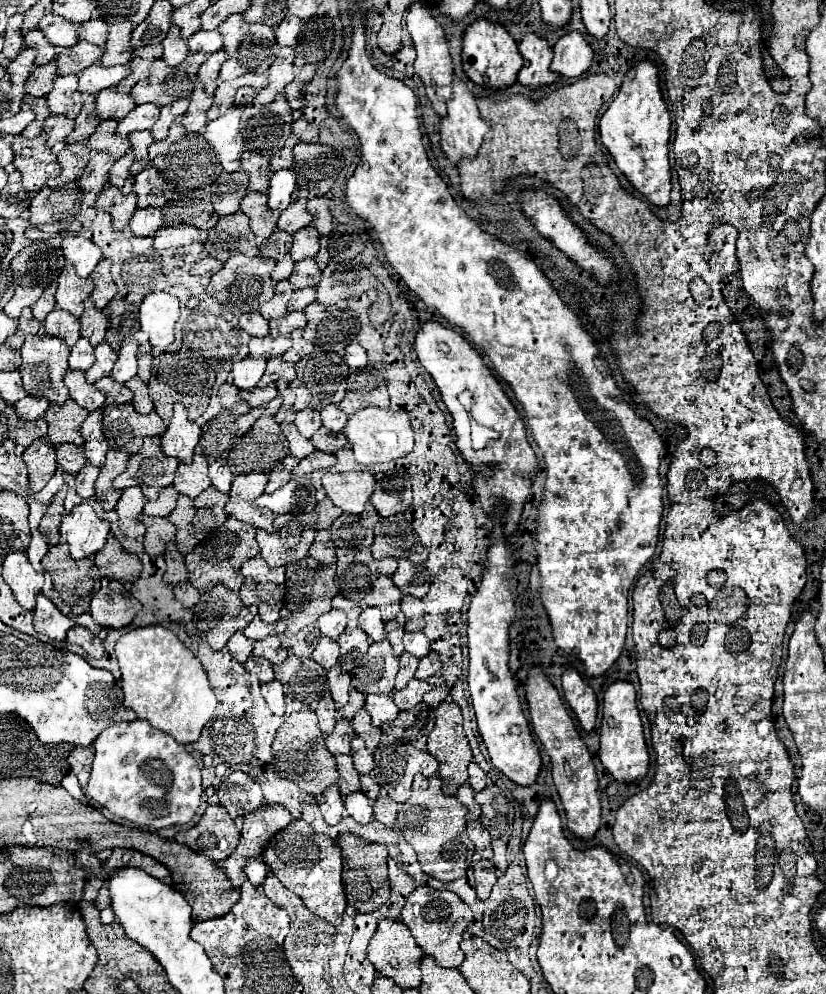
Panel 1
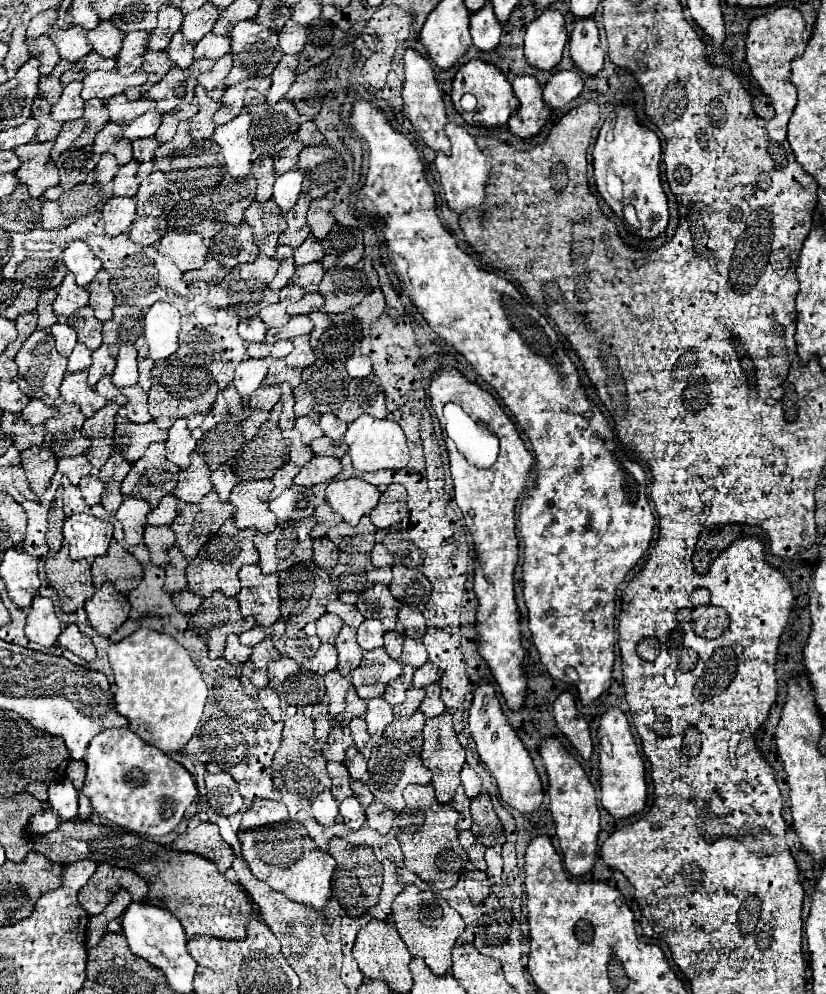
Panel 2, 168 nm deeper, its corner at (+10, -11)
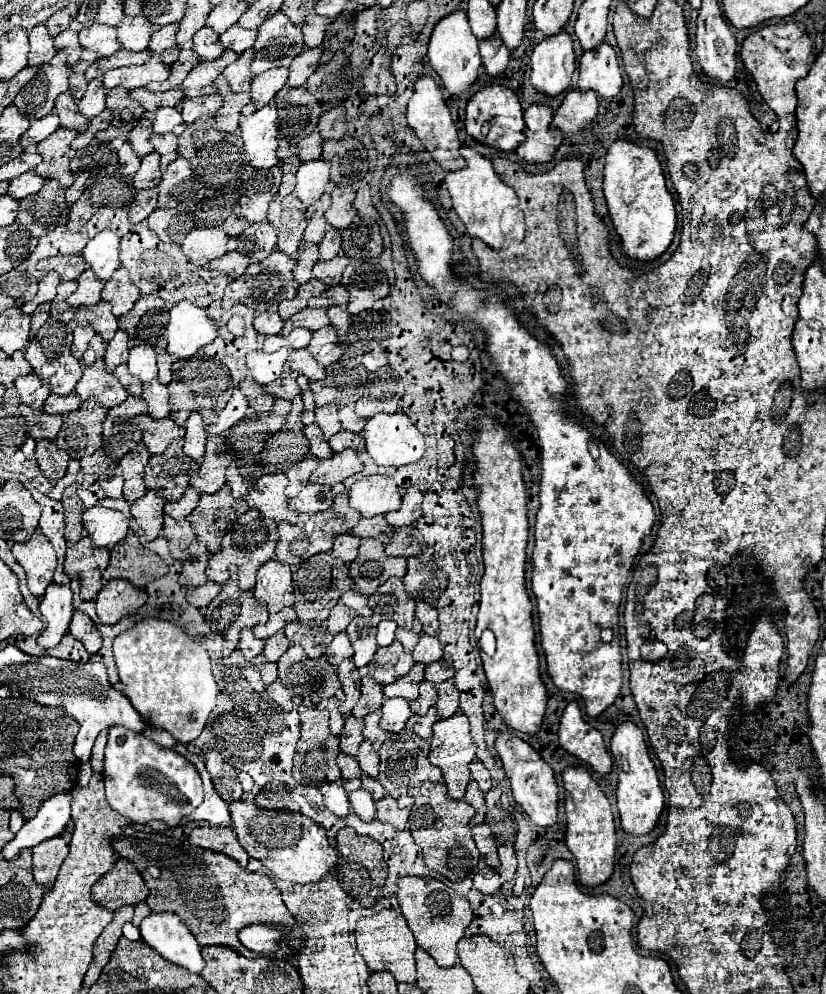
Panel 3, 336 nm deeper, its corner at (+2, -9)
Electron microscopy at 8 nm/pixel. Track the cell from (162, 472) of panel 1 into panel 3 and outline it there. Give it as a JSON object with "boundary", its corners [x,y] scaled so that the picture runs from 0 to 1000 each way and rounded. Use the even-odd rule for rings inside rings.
{"boundary":[[[214,442],[209,444],[200,456],[195,458],[185,458],[183,464],[178,466],[178,472],[176,472],[176,484],[178,484],[178,490],[190,494],[200,504],[214,504],[222,500],[224,492],[229,490],[229,480],[236,478],[241,474],[241,464],[226,460],[222,456],[222,442]]]}

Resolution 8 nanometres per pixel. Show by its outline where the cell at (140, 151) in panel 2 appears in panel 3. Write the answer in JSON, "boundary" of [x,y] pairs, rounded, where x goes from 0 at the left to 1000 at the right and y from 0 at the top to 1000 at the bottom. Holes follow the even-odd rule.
{"boundary":[[[188,134],[183,138],[183,144],[188,148],[188,152],[195,156],[195,168],[200,170],[205,164],[209,164],[217,154],[214,154],[214,138],[209,134]]]}

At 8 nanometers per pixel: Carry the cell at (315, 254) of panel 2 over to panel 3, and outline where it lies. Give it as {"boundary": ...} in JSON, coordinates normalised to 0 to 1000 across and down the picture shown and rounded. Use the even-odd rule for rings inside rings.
{"boundary":[[[398,228],[398,232],[393,234],[386,251],[389,251],[389,263],[403,261],[413,251],[413,232],[406,230],[406,228]]]}

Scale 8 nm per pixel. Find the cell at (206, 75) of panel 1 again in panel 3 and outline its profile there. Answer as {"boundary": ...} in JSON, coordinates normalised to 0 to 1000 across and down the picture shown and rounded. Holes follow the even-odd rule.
{"boundary":[[[299,49],[294,55],[289,55],[289,59],[285,63],[280,63],[270,75],[275,77],[280,90],[285,92],[301,92],[304,90],[304,79],[309,77],[301,67],[306,63],[306,57],[309,57],[309,51],[306,49]]]}

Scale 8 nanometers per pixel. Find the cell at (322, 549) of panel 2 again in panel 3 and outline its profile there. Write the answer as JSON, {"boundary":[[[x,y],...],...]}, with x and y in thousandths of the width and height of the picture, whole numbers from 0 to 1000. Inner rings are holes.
{"boundary":[[[415,536],[406,542],[406,548],[401,552],[403,560],[410,560],[415,564],[427,564],[432,560],[432,552],[437,548],[435,540],[427,540],[425,536]]]}

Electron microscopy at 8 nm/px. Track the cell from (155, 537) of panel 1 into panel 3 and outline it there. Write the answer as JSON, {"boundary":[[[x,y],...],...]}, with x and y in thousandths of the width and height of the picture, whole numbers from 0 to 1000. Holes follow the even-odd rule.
{"boundary":[[[202,518],[200,528],[197,528],[197,540],[205,544],[205,552],[212,562],[219,562],[219,564],[229,562],[229,548],[236,542],[236,534],[229,522],[214,524]]]}

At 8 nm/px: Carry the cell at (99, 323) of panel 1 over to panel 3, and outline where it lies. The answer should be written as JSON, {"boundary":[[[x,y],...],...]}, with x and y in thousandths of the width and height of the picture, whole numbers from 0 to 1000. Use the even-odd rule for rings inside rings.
{"boundary":[[[120,303],[110,309],[96,309],[96,311],[108,311],[110,313],[110,323],[98,323],[98,319],[93,319],[96,327],[110,327],[122,339],[125,343],[134,343],[139,333],[144,331],[142,327],[142,319],[134,315],[134,305],[130,303]]]}

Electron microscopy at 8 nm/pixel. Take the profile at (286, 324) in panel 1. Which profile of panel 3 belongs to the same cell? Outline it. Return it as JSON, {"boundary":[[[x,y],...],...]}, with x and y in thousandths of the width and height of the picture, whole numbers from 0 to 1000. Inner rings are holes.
{"boundary":[[[367,311],[362,315],[357,315],[352,319],[357,329],[374,329],[374,331],[389,331],[398,327],[398,319],[396,319],[396,311]]]}

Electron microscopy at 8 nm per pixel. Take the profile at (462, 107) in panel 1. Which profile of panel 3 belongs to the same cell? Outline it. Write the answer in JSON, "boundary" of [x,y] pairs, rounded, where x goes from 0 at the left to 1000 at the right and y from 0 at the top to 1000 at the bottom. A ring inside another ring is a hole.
{"boundary":[[[561,146],[558,156],[565,162],[565,168],[541,174],[539,184],[548,202],[548,210],[565,228],[565,236],[570,240],[582,240],[599,253],[614,251],[619,244],[631,242],[636,236],[636,224],[633,214],[626,208],[623,192],[604,180],[604,176],[597,172],[594,162],[573,152],[573,148]]]}

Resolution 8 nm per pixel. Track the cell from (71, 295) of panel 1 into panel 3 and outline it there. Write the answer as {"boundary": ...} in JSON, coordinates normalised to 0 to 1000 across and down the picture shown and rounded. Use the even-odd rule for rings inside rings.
{"boundary":[[[110,271],[100,273],[100,277],[96,279],[96,289],[91,295],[84,297],[84,307],[88,309],[98,309],[98,307],[115,307],[122,301],[122,291],[125,291],[125,283],[120,283],[115,279],[115,275]]]}

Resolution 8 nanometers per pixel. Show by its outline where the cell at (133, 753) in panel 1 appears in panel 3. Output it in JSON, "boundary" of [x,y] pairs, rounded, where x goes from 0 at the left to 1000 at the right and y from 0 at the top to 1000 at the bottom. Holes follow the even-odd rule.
{"boundary":[[[149,729],[132,733],[125,782],[132,810],[142,818],[156,822],[161,828],[192,824],[205,832],[214,832],[222,822],[246,808],[246,788],[241,776],[229,764]]]}

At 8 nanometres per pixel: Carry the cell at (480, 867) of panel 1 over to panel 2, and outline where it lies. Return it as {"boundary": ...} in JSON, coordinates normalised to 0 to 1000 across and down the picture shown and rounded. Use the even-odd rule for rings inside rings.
{"boundary":[[[568,876],[563,878],[563,896],[570,904],[573,910],[580,910],[594,896],[594,888],[592,888],[592,882],[585,878],[585,876]]]}

